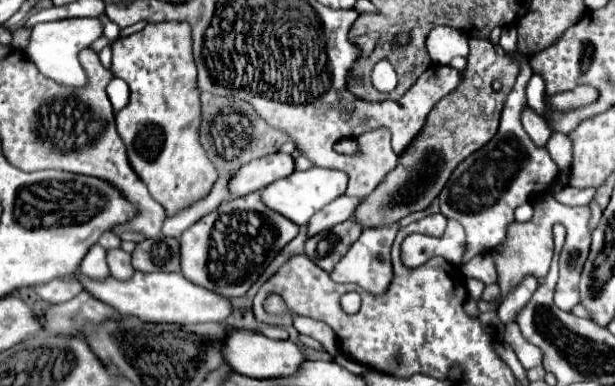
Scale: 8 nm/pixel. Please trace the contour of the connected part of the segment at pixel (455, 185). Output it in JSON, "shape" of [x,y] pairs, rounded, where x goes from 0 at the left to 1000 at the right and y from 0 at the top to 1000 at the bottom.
{"shape":[[[844,148],[844,158],[847,189],[821,262],[811,339],[795,370],[789,370],[782,386],[776,386],[769,402],[763,402],[743,427],[714,505],[717,552],[727,567],[746,573],[759,609],[759,640],[750,687],[756,687],[769,655],[795,655],[811,640],[824,614],[824,583],[834,578],[834,547],[844,531],[860,526],[876,505],[886,505],[909,448],[889,386],[873,381],[847,324],[847,293],[857,277],[854,225],[867,184],[857,168],[854,148]]]}

